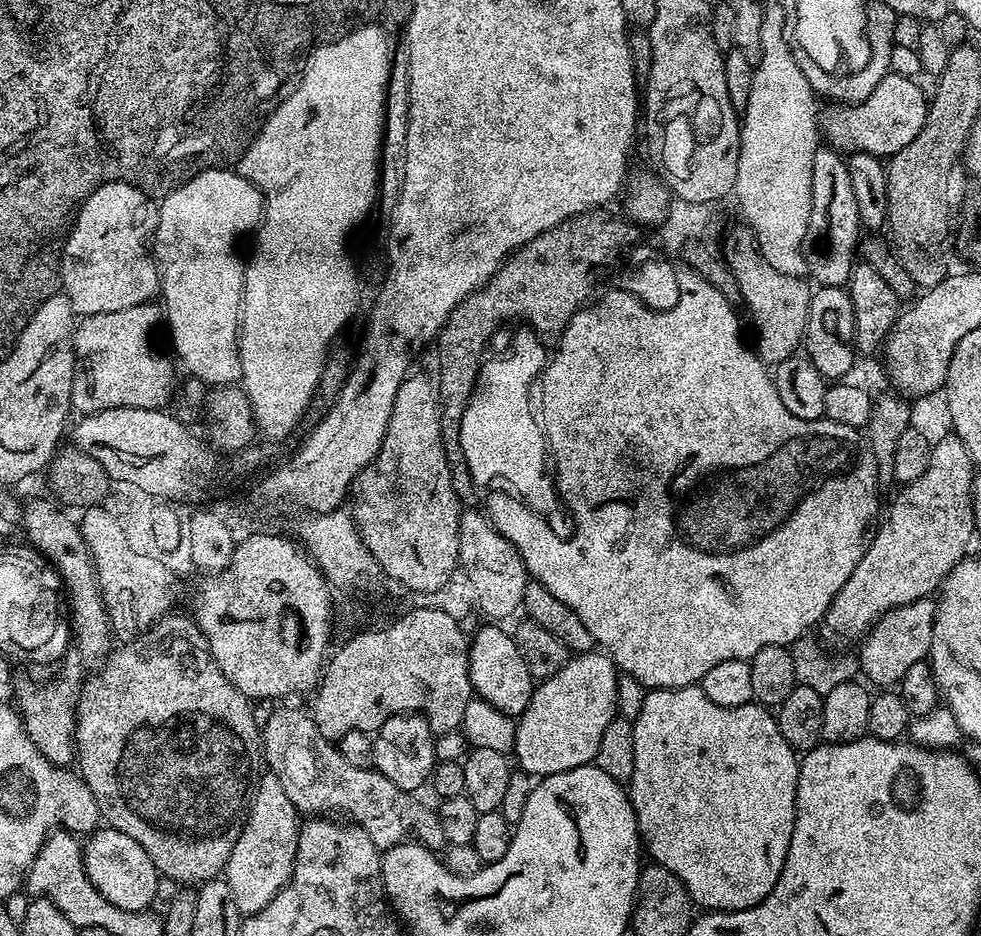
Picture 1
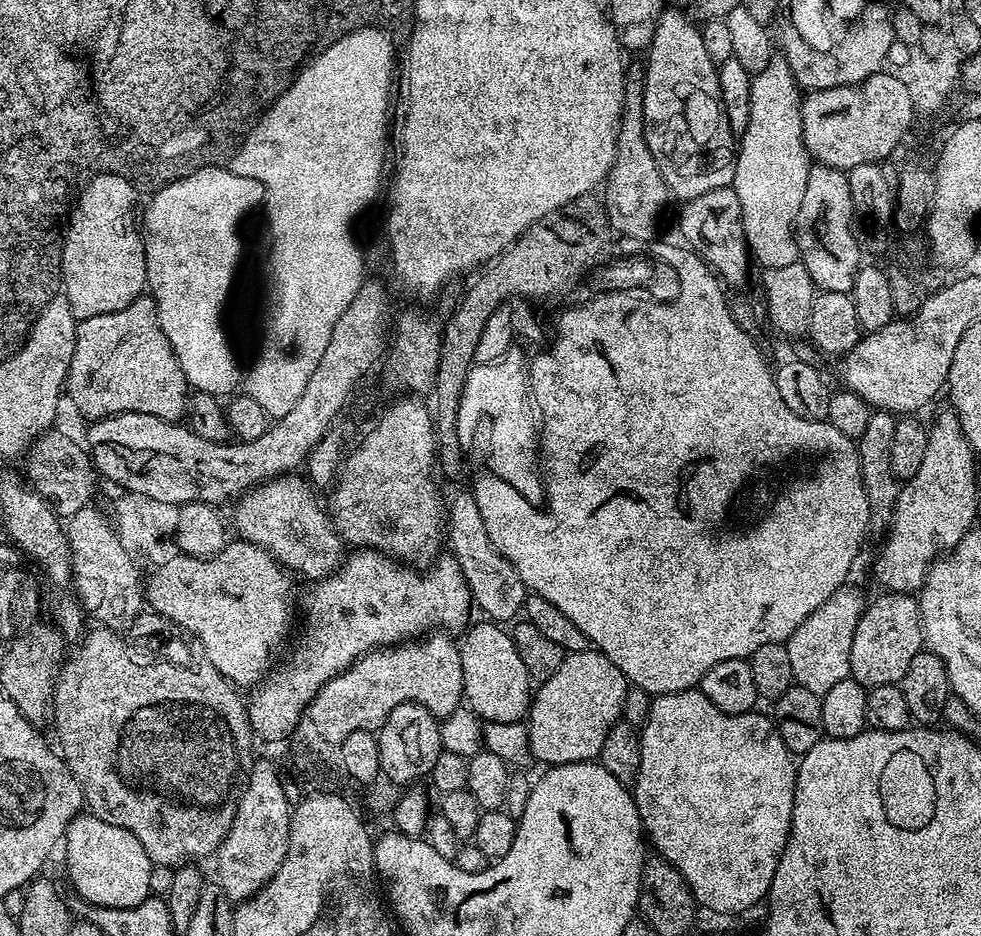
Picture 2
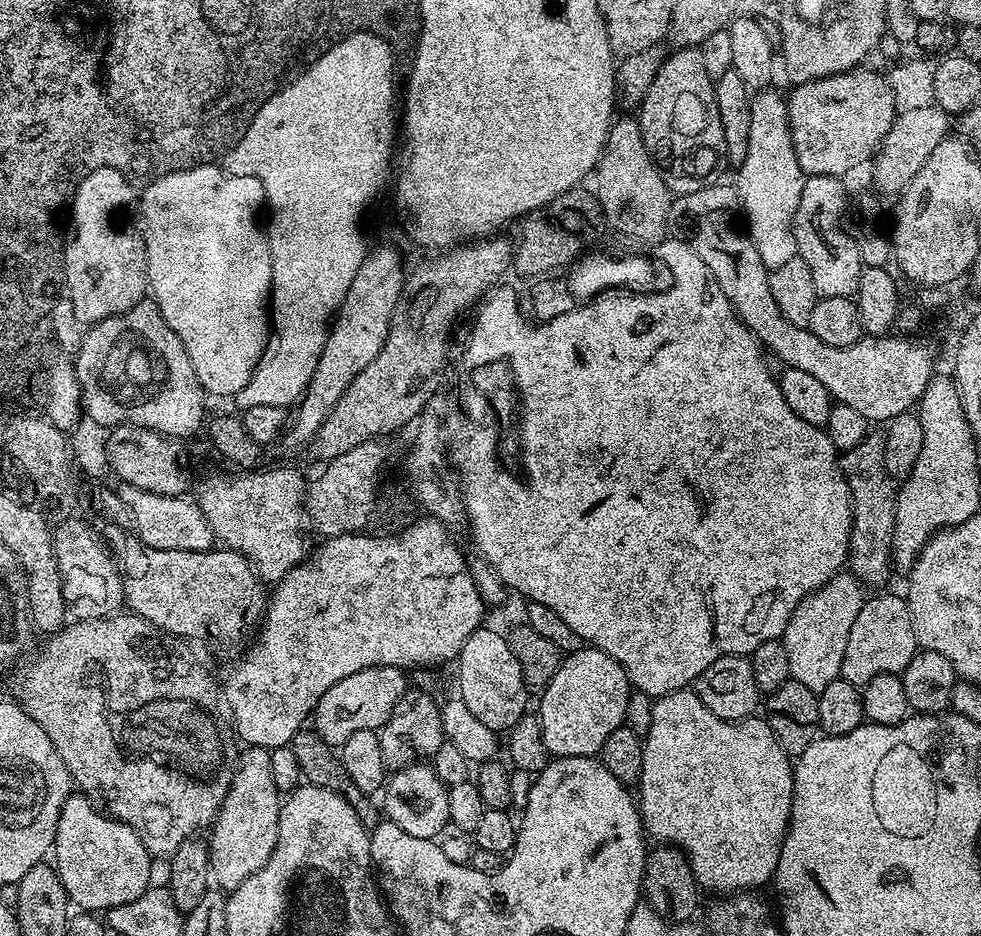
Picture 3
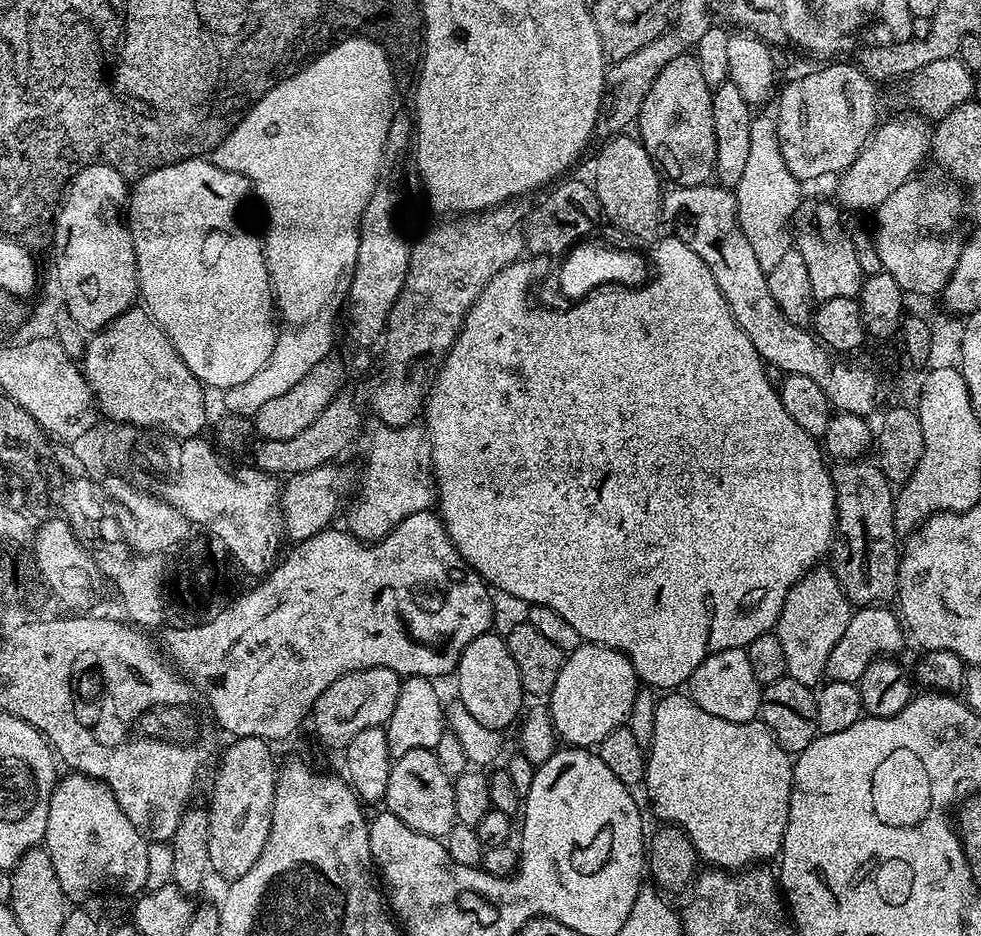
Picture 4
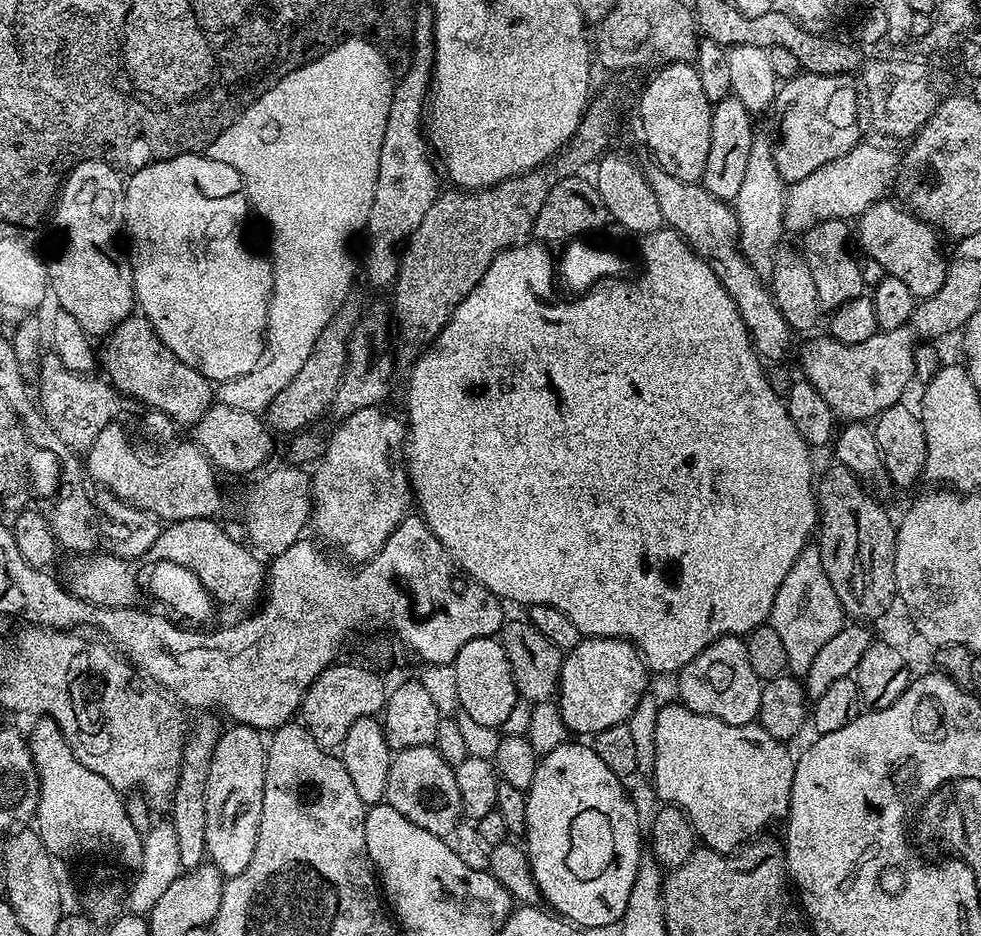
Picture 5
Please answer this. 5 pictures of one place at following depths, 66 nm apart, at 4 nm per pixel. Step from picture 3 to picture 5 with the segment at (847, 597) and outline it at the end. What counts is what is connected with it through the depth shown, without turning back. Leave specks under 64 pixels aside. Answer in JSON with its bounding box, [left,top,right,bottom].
[768,545,846,676]

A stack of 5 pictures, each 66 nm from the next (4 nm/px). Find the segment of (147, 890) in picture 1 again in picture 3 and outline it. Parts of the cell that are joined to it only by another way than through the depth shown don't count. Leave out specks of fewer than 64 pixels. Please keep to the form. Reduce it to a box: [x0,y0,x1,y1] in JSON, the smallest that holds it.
[54,794,153,914]

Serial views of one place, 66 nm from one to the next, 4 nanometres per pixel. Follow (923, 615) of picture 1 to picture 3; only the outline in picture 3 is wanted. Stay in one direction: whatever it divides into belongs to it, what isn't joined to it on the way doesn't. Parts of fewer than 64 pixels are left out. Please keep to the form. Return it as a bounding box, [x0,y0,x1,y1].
[840,595,917,686]

